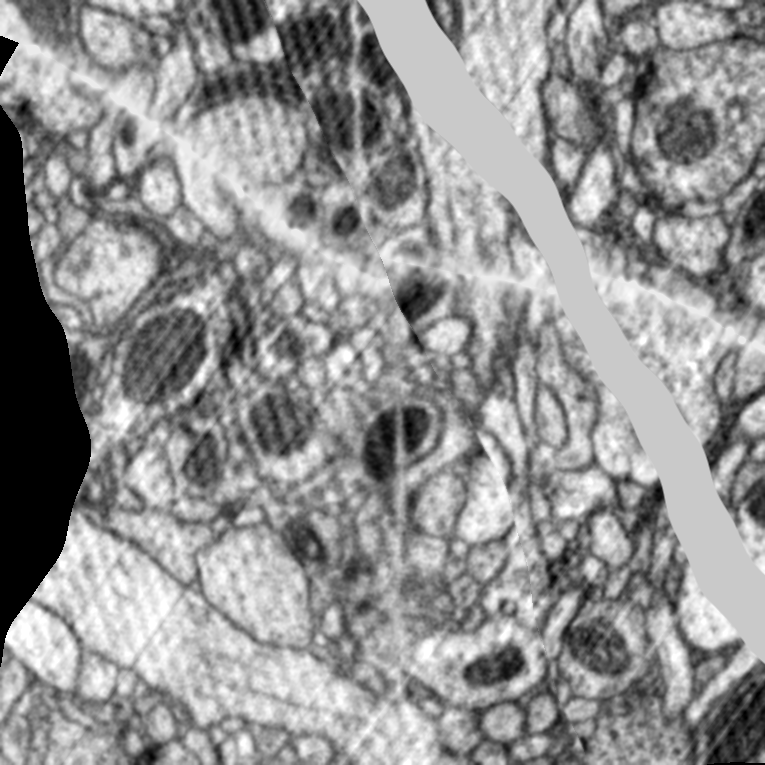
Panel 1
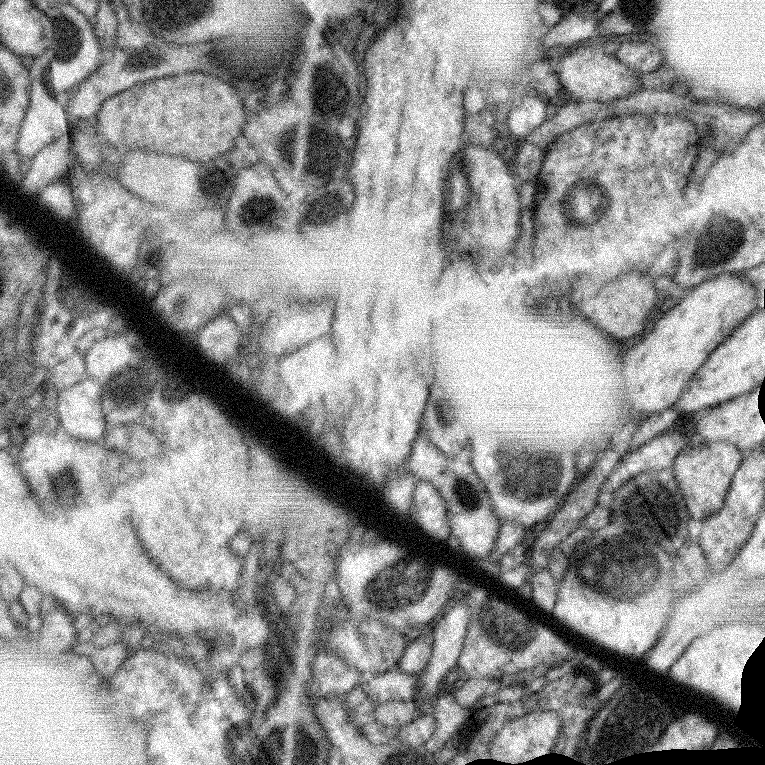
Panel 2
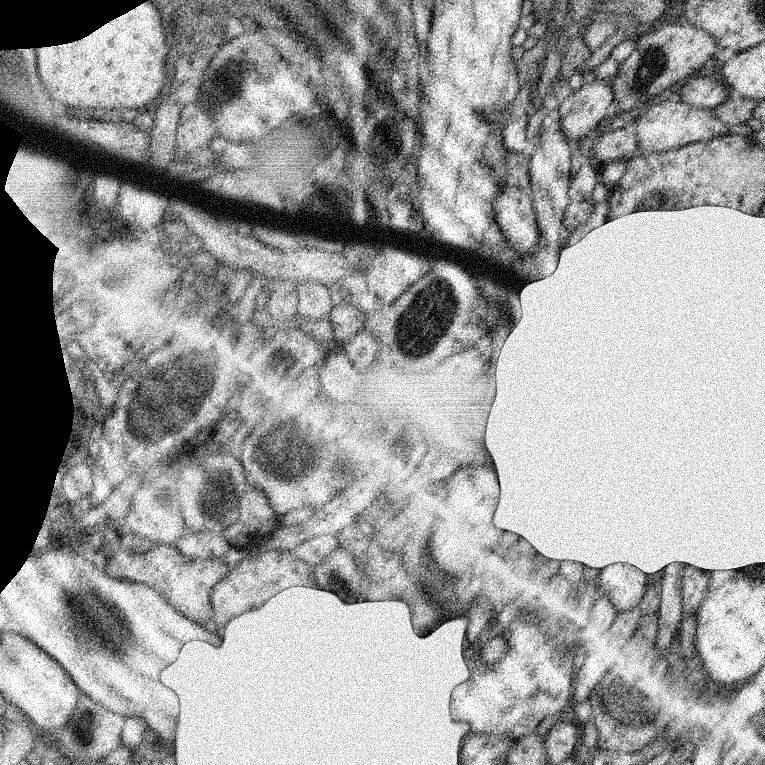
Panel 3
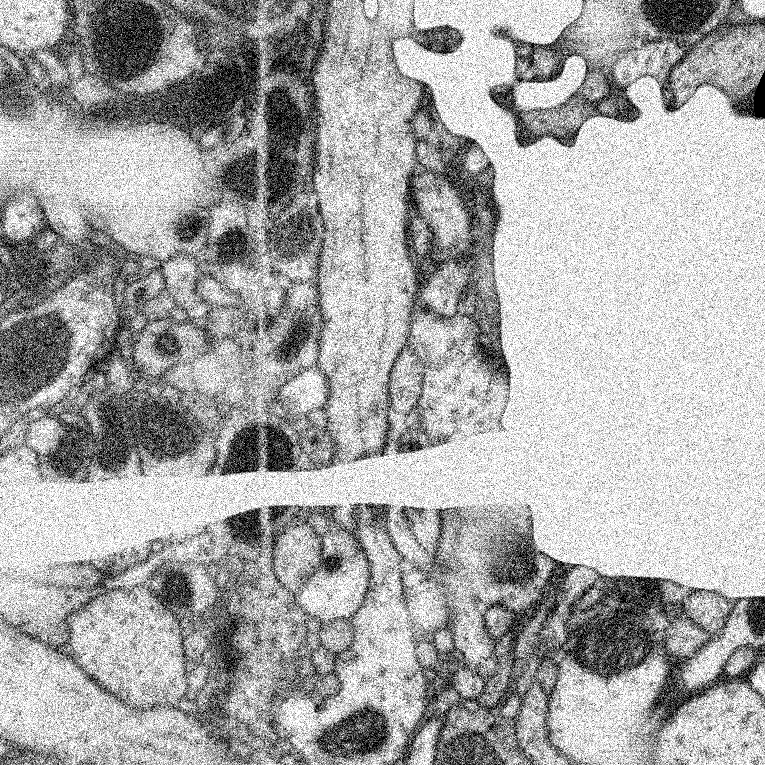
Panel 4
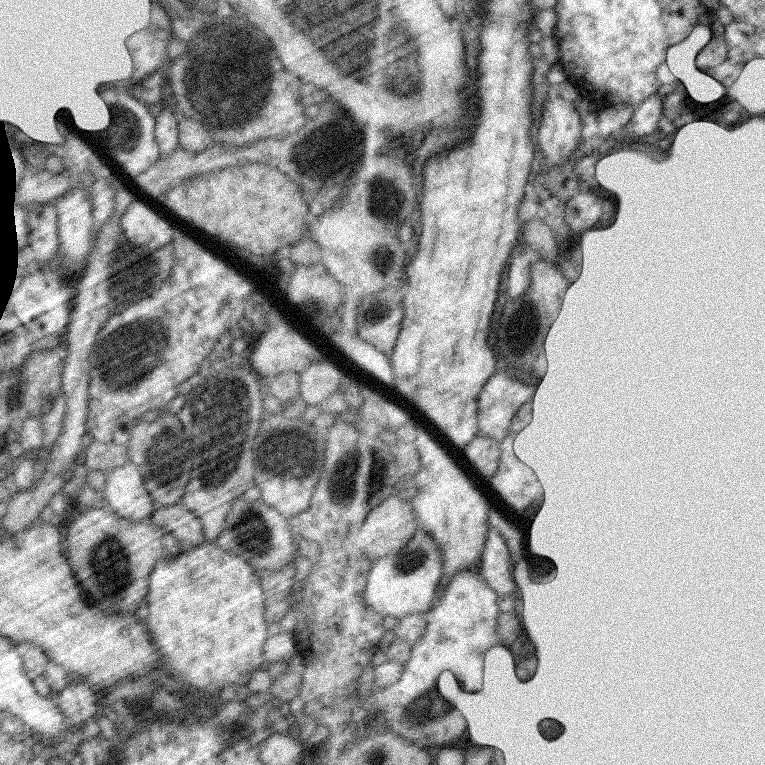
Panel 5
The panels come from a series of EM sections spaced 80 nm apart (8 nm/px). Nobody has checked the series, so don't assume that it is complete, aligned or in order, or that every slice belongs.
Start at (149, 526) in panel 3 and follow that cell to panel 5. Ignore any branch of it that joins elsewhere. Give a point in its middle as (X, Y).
(124, 492)

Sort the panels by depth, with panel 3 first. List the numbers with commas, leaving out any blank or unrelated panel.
3, 1, 4, 2, 5

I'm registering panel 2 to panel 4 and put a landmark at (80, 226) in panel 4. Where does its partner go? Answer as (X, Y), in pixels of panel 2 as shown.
(105, 174)

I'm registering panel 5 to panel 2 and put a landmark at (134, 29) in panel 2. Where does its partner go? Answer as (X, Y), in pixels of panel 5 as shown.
(194, 122)

